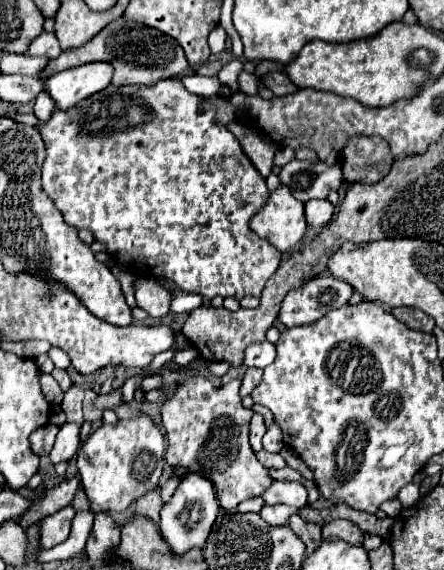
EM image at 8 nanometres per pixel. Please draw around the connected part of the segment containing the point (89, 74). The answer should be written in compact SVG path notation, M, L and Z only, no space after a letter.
M88 63L48 77L44 81L44 91L54 99L60 111L68 111L86 97L108 87L110 79L112 67L108 63Z

